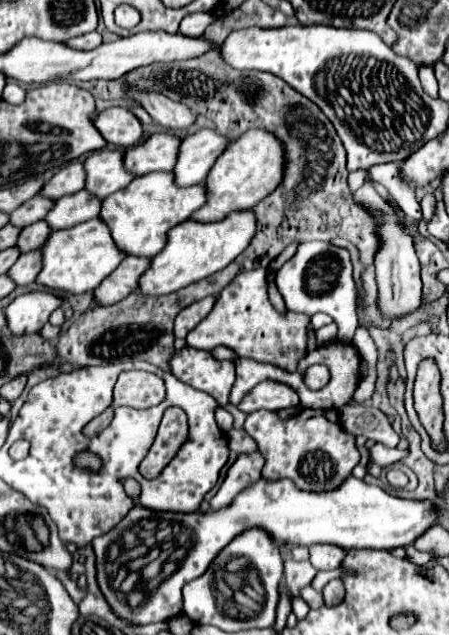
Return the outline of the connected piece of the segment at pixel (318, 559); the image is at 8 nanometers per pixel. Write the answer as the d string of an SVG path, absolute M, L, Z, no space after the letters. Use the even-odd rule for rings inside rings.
M310 545L310 563L320 571L330 571L340 567L346 557L344 549L336 549L336 545Z

